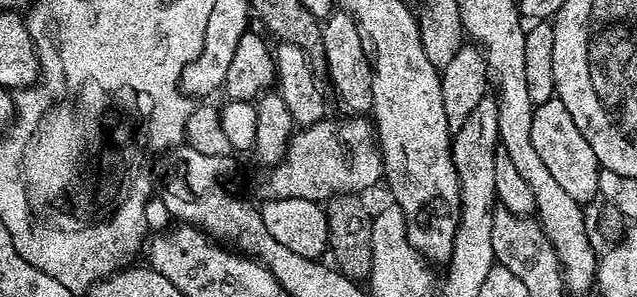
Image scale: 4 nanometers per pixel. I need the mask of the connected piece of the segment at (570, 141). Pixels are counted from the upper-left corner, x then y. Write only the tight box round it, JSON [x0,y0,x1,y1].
[532,98,598,206]

